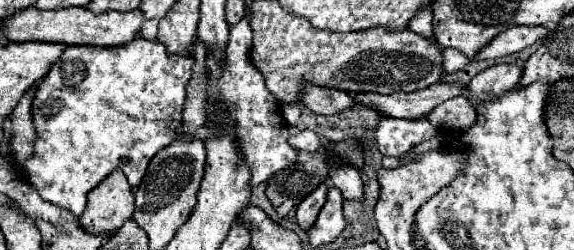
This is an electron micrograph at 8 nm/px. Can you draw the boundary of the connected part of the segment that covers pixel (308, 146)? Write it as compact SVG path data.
M303 130L303 132L293 132L289 136L289 144L295 150L307 150L307 152L315 152L321 146L321 138L311 132L311 130Z

